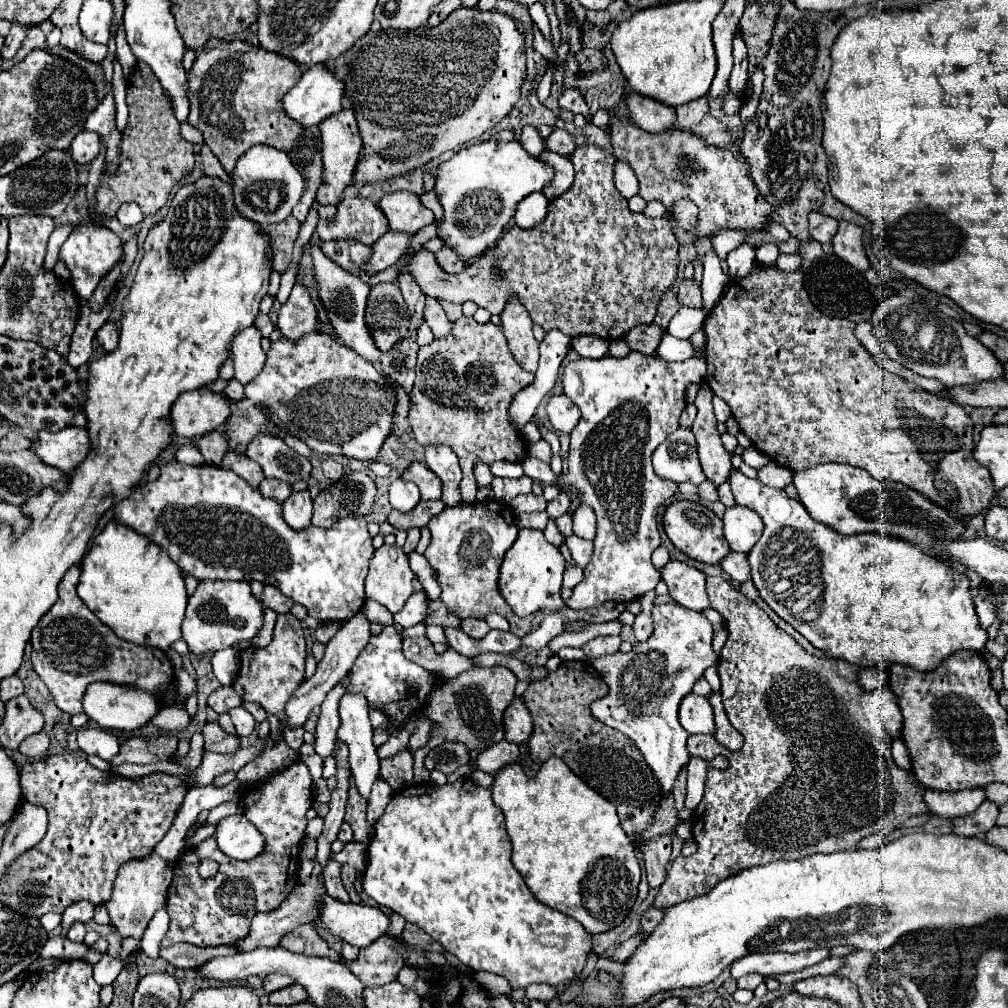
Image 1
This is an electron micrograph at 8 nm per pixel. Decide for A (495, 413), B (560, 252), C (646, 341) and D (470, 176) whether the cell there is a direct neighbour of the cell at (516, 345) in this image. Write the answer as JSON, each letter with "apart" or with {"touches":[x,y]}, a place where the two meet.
{"A":{"touches":[512,352]},"B":{"touches":[521,304]},"C":"apart","D":"apart"}

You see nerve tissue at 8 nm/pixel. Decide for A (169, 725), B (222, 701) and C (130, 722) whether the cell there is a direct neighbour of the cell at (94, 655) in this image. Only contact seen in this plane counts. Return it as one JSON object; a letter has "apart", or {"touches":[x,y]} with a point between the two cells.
{"A":{"touches":[172,705]},"B":"apart","C":{"touches":[119,684]}}

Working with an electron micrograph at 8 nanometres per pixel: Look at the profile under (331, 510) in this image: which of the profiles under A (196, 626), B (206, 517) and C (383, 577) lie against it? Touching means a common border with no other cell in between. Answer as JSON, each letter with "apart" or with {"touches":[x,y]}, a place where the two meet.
{"A":"apart","B":{"touches":[336,520]},"C":"apart"}

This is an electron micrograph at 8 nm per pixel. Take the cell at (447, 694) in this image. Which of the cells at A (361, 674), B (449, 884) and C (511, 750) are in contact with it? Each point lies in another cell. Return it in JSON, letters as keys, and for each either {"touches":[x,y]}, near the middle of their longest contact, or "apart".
{"A":{"touches":[428,695]},"B":{"touches":[420,785]},"C":{"touches":[491,744]}}

